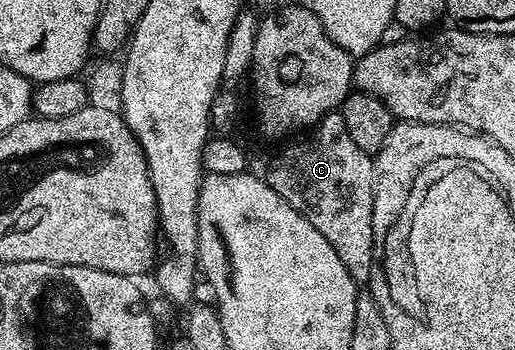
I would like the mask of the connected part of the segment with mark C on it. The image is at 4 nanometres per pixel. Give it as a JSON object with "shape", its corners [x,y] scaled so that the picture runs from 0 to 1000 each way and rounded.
{"shape":[[[664,320],[633,323],[596,389],[604,386],[538,440],[526,486],[515,494],[515,514],[561,591],[592,614],[647,694],[691,817],[711,817],[732,746],[724,671],[728,463],[722,440],[701,431],[678,374],[670,374]]]}

